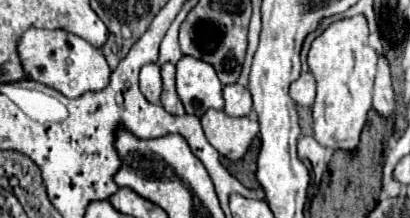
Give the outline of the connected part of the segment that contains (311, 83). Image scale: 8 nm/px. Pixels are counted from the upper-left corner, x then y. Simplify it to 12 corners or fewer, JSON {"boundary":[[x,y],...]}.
{"boundary":[[304,71],[292,85],[290,97],[298,105],[312,105],[316,81]]}

